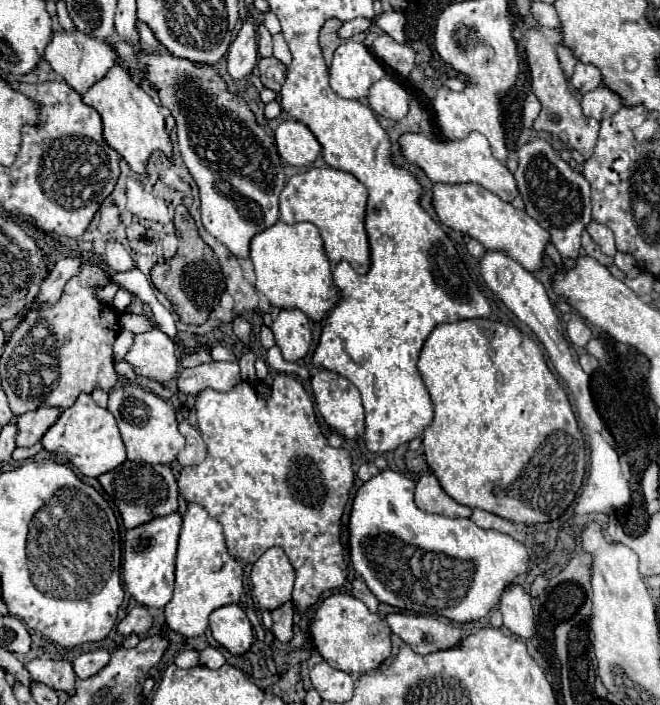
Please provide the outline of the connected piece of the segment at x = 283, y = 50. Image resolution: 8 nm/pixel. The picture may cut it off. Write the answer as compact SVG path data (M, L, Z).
M279 34L273 36L273 56L275 56L279 62L283 62L283 64L289 64L289 62L291 62L291 60L289 60L289 58L291 58L289 46L287 46L285 38L279 36Z

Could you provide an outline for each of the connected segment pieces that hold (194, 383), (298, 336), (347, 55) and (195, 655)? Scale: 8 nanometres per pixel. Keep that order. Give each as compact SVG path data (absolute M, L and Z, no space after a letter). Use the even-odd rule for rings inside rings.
M211 362L195 368L183 368L177 374L177 388L183 394L197 394L203 388L227 392L241 380L237 362Z
M297 308L279 310L279 316L271 326L275 342L283 356L291 362L303 358L311 344L311 320Z
M345 40L333 52L329 74L335 94L349 100L363 100L369 94L369 86L385 76L385 68L363 42Z
M185 650L175 658L175 664L179 668L193 668L199 664L199 652L197 650Z

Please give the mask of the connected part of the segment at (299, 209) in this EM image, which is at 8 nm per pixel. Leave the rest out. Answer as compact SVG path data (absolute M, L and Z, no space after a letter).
M311 168L307 172L295 174L285 184L279 196L279 216L287 224L313 222L323 238L325 254L331 264L347 260L359 274L369 270L369 242L363 226L367 204L367 188L349 172L335 168Z

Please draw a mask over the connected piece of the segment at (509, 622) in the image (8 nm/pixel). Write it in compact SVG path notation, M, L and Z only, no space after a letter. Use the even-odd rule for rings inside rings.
M511 584L503 590L499 598L499 610L503 614L503 624L521 638L531 638L535 634L531 596L521 584Z

